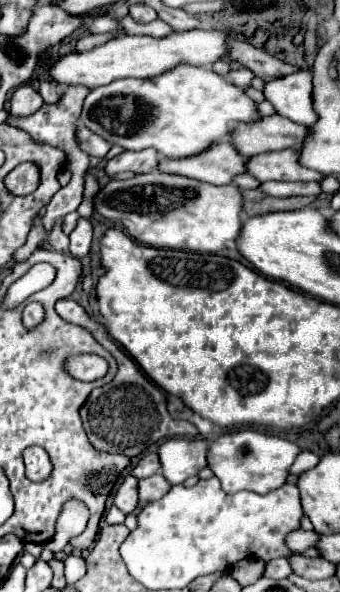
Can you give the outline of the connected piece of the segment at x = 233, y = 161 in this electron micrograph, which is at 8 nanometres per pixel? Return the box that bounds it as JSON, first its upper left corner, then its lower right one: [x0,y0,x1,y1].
[159,139,245,185]

